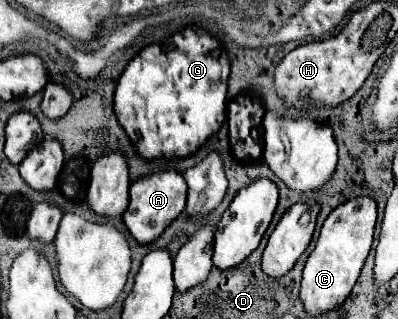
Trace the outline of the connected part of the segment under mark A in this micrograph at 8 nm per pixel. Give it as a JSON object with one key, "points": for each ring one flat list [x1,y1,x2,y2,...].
{"points":[[175,170,155,172,153,176,141,178,131,184,129,206,123,212,123,224,139,244,149,244,157,236,161,236,161,232,183,212,185,198,187,198,187,184,179,172]]}

